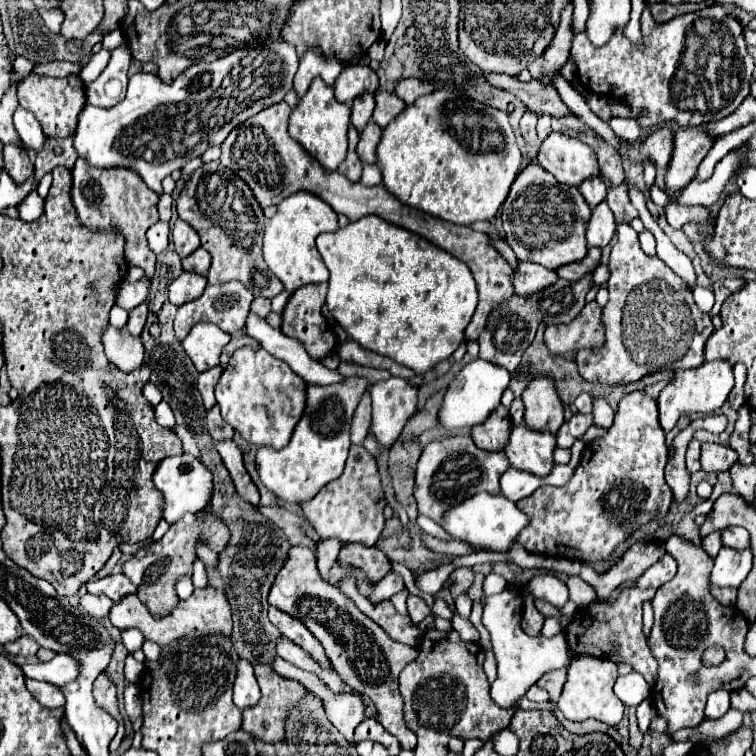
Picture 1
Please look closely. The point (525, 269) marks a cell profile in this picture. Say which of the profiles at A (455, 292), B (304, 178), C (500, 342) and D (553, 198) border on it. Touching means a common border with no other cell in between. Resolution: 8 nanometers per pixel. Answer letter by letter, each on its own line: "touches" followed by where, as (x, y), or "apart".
A: apart
B: touches (513, 282)
C: touches (537, 292)
D: touches (538, 263)

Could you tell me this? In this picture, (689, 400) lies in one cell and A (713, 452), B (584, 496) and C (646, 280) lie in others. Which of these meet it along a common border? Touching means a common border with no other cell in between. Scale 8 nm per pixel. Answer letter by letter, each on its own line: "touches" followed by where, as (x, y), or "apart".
A: apart
B: touches (658, 417)
C: touches (688, 367)

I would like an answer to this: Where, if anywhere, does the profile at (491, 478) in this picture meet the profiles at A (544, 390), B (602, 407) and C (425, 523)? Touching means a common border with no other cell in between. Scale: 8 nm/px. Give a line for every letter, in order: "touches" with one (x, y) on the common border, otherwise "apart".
A: apart
B: apart
C: touches (430, 518)

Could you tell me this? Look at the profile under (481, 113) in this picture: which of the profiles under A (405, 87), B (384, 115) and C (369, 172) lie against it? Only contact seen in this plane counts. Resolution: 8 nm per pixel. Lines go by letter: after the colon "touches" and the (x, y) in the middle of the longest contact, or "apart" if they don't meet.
A: touches (417, 99)
B: touches (395, 117)
C: touches (381, 172)

